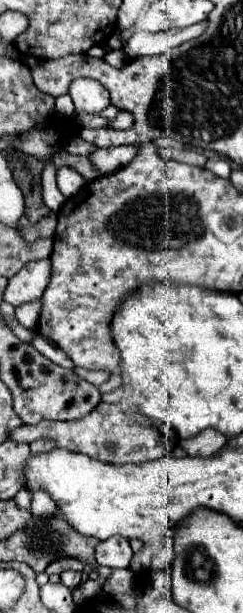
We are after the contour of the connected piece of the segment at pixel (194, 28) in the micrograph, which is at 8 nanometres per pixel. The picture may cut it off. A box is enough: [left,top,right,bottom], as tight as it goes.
[123,21,205,57]

